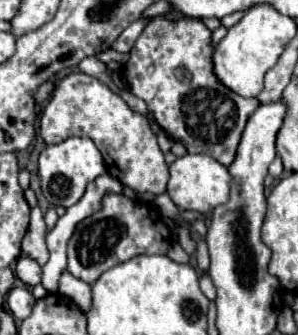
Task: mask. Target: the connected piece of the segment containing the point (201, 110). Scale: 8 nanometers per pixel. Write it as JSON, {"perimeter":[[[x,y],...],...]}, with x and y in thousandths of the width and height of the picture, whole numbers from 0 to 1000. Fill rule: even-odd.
{"perimeter":[[[520,51],[440,146],[419,230],[433,272],[493,307],[534,379],[574,415],[614,427],[634,457],[708,463],[762,499],[789,475],[822,367],[869,307],[748,260],[715,218],[708,164],[708,93],[668,57],[581,69],[554,63],[554,51]]]}

